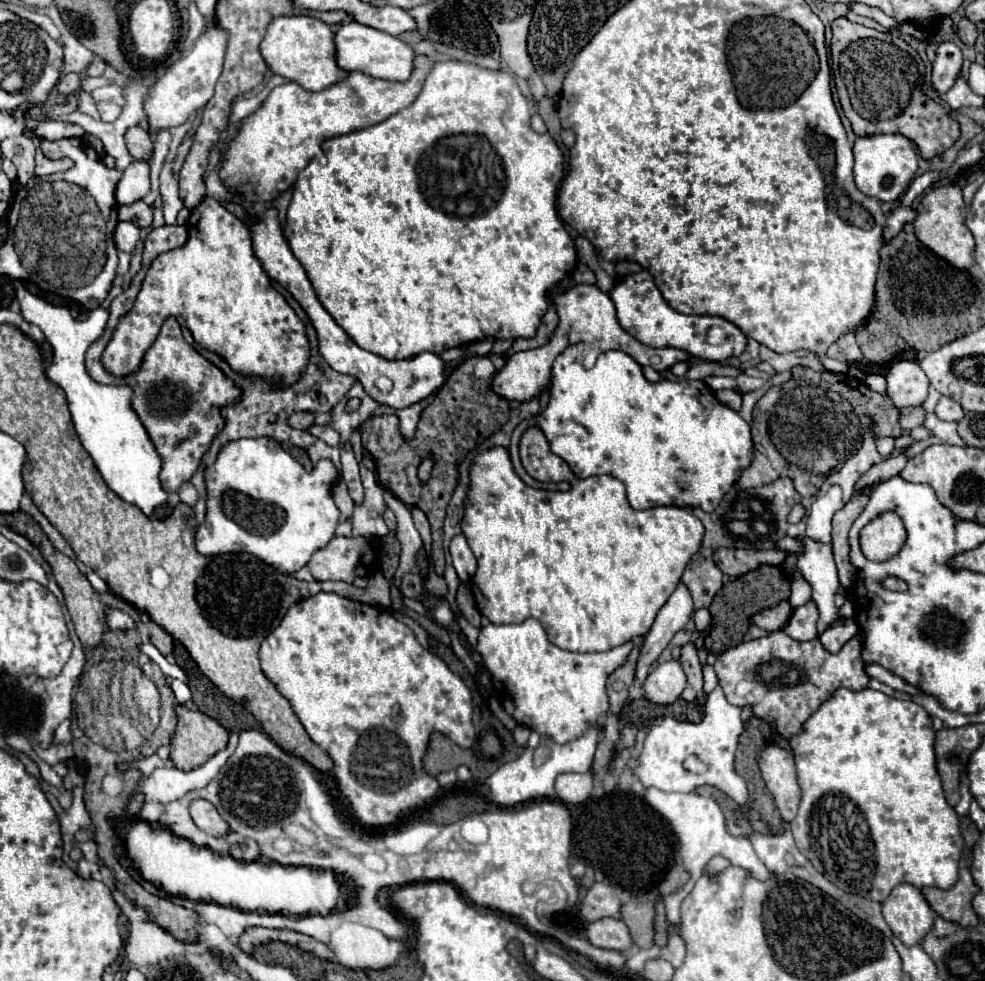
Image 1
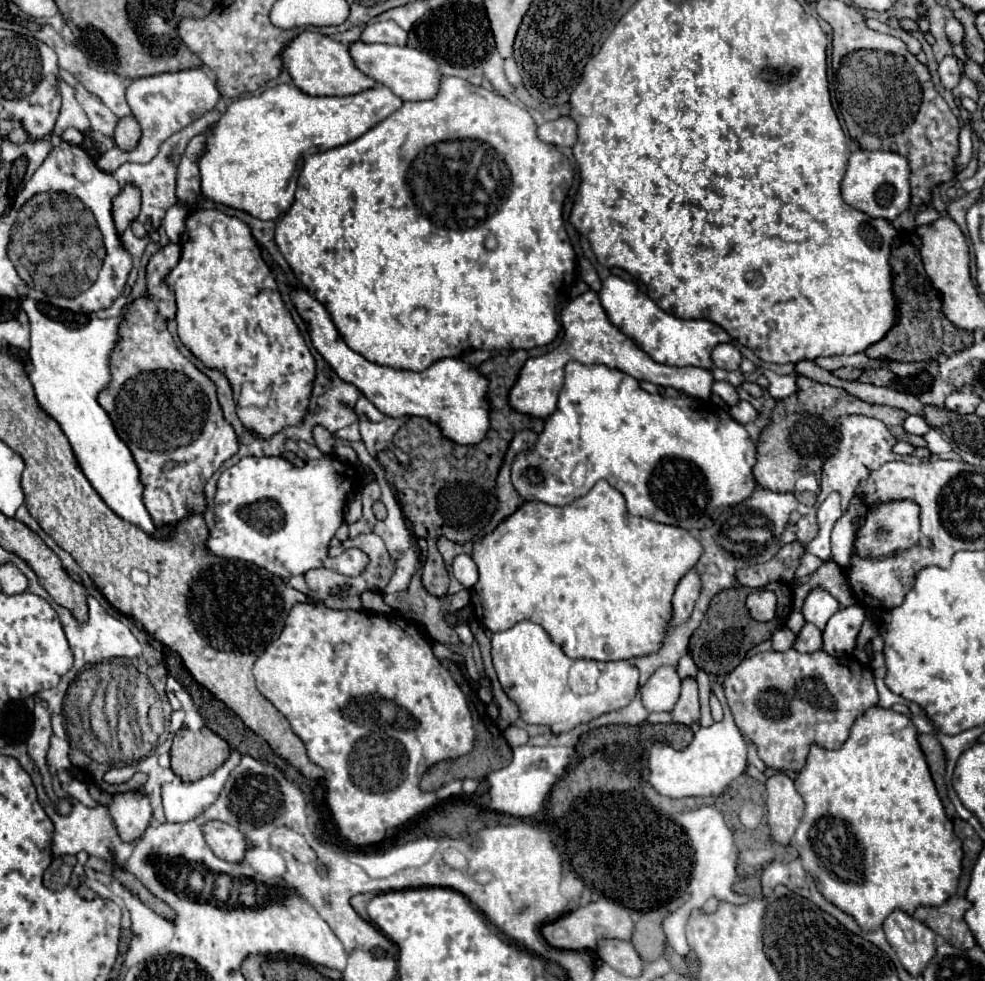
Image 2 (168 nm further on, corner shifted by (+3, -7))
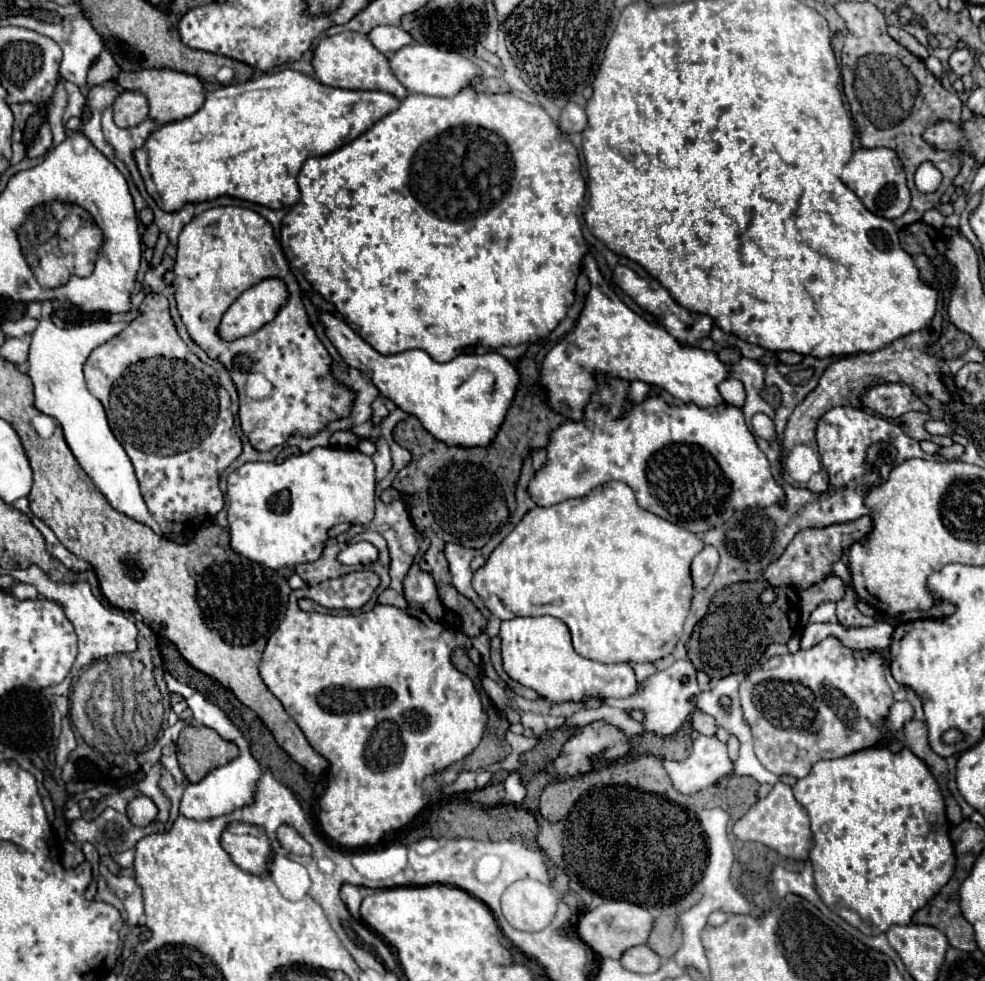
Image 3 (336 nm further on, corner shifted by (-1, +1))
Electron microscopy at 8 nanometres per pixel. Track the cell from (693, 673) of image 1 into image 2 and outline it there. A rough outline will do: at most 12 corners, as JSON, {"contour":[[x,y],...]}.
{"contour":[[685,677],[681,697],[671,711],[673,721],[699,721],[695,677]]}

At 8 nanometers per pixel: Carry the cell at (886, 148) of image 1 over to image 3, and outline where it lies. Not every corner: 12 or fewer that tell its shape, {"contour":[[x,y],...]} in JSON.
{"contour":[[859,149],[841,181],[875,215],[909,209],[893,149]]}

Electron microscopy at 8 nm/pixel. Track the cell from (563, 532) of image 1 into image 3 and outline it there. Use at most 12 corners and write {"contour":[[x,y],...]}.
{"contour":[[627,483],[531,509],[475,571],[599,663],[673,653],[699,535]]}

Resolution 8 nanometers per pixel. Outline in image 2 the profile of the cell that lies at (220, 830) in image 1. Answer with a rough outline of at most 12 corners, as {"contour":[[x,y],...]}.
{"contour":[[207,821],[203,835],[225,861],[241,861],[245,837],[231,825]]}

